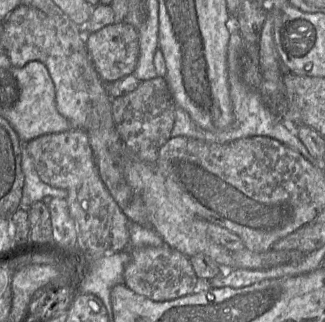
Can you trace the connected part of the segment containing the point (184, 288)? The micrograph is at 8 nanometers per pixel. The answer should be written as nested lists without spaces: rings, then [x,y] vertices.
[[[165,244],[126,250],[129,250],[131,260],[124,271],[124,284],[134,293],[155,302],[170,301],[195,293],[198,277],[187,256]]]

